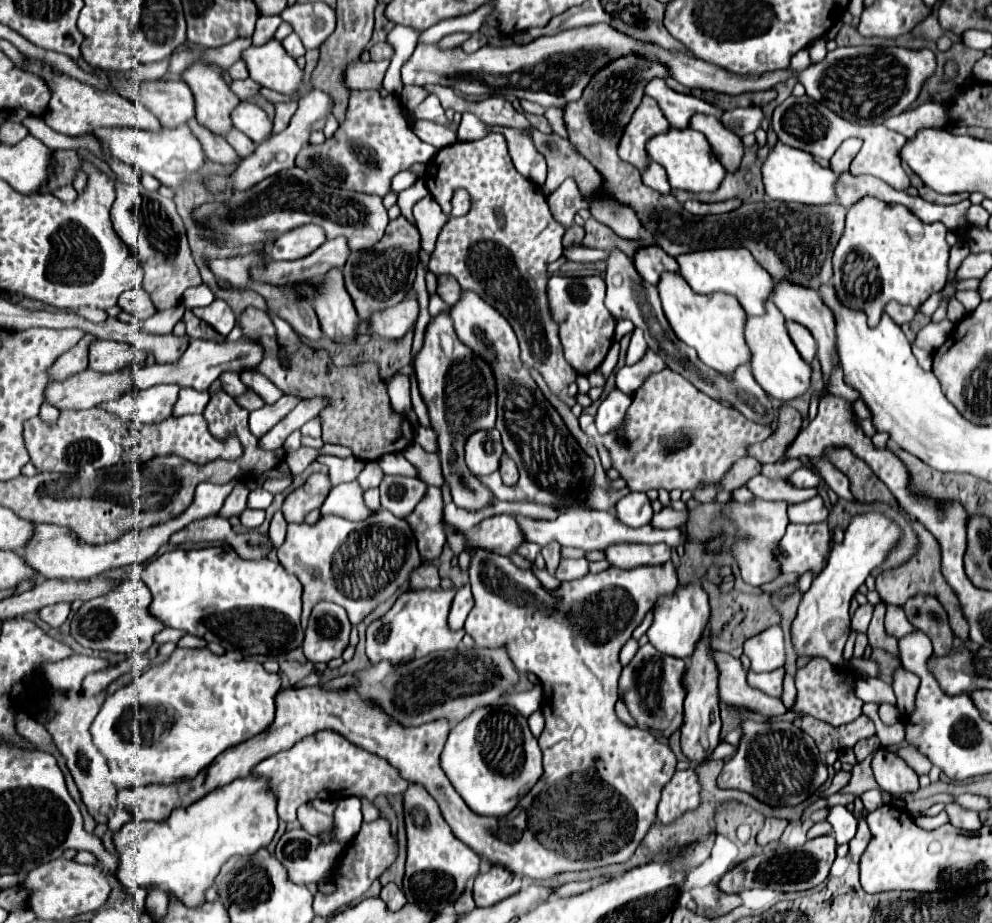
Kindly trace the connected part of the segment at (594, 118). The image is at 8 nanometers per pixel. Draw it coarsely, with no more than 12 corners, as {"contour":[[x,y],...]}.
{"contour":[[617,58],[567,102],[569,140],[673,258],[749,248],[773,276],[833,276],[841,204],[753,202],[693,216],[617,154],[651,78]]}

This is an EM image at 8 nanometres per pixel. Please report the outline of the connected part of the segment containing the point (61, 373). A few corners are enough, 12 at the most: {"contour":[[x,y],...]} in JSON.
{"contour":[[87,334],[51,366],[51,382],[87,368]]}

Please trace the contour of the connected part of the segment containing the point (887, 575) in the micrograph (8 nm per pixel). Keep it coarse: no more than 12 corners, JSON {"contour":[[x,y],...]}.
{"contour":[[921,524],[919,554],[877,576],[883,602],[903,606],[923,594],[941,602],[967,642],[959,598],[941,574],[941,546]]}

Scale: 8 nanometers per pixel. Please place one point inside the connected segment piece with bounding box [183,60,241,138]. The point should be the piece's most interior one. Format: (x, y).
(214, 101)

